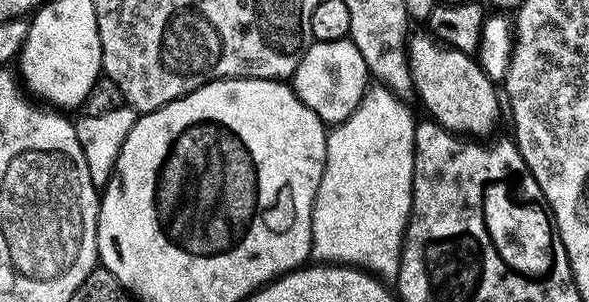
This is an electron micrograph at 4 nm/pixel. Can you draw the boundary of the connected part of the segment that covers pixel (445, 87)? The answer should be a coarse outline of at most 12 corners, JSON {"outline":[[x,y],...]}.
{"outline":[[411,37],[412,86],[450,132],[484,135],[502,96],[479,59]]}

